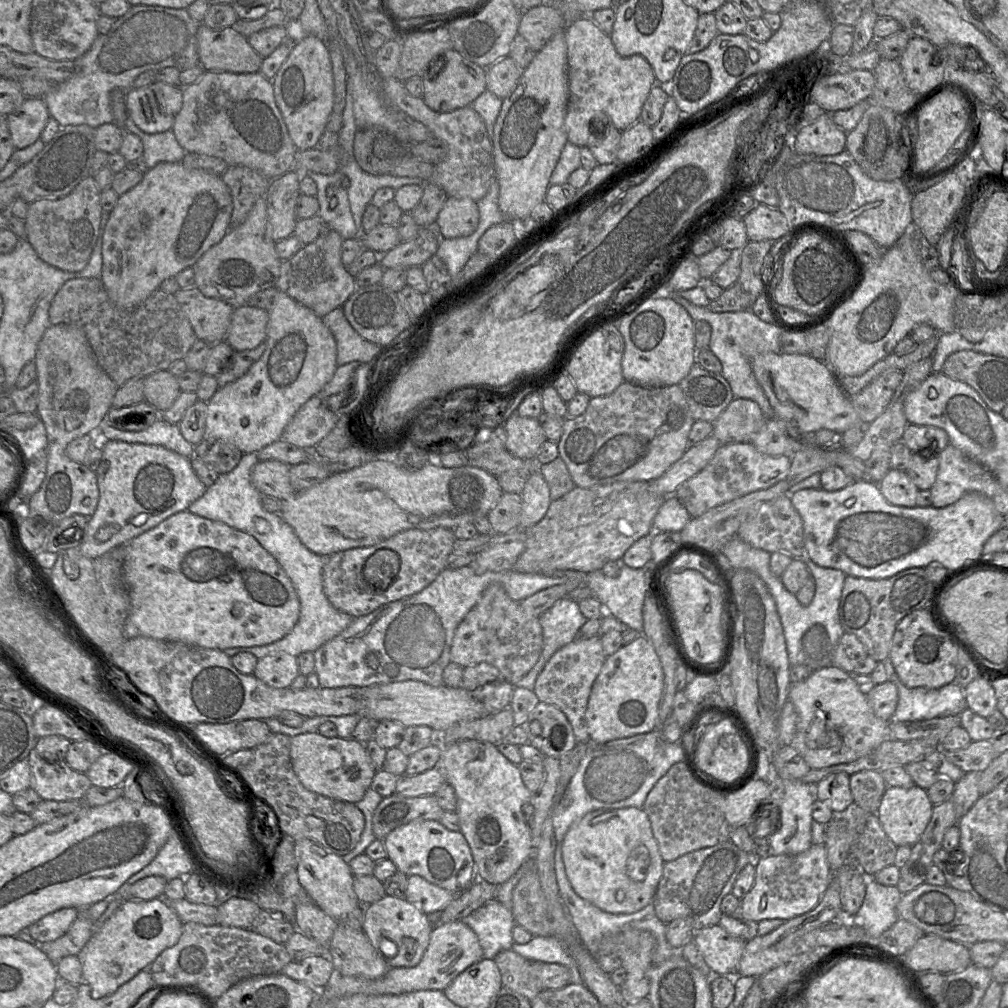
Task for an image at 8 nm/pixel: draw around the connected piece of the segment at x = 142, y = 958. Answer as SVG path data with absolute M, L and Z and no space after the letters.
M155 898L152 900L127 900L125 901L103 924L98 932L95 932L86 943L84 948L77 955L82 964L82 975L83 980L91 988L91 997L93 999L103 998L105 996L113 994L121 985L131 980L137 973L149 967L153 961L158 957L158 955L177 944L179 941L182 932L183 932L184 923L179 919L177 914L167 905L167 900L165 898Z

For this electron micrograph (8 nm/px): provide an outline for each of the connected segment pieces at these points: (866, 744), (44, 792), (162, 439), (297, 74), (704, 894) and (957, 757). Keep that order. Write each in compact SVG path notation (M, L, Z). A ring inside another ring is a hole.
M836 666L824 667L813 671L804 681L791 683L788 700L794 704L797 713L796 732L789 746L798 751L810 769L822 769L832 765L853 762L867 755L890 738L890 721L884 721L873 713L866 694L859 689L853 674L845 672ZM822 714L825 714L826 717L825 741L827 743L824 745L818 744L818 742L811 739L812 722L816 715Z
M36 754L27 759L31 769L30 788L43 800L80 800L92 785L85 773L73 770L65 760L47 761Z
M162 419L140 432L121 431L103 423L98 429L98 437L110 441L159 445L189 459L194 456L195 446L183 438L178 424L170 424Z
M304 35L272 79L274 97L289 135L298 150L315 148L333 112L334 79L327 44Z
M727 840L664 862L662 877L652 901L657 917L665 924L675 919L685 919L694 932L717 925L722 915L722 899L731 892L741 870L755 859L754 854L741 850Z
M989 740L972 741L965 748L944 753L946 758L964 773L983 772L1000 755Z

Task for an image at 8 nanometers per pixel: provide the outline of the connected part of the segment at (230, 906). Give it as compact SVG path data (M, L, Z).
M234 897L217 906L217 925L248 929L260 912L252 900Z

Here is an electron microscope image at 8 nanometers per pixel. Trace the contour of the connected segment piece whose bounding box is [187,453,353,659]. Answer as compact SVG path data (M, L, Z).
M255 453L243 454L238 465L228 473L219 474L216 481L206 489L200 498L190 504L187 511L200 517L222 522L254 537L285 571L299 598L299 619L291 632L282 639L268 645L229 648L223 652L229 657L242 652L251 653L257 659L280 652L298 657L303 652L313 653L339 635L350 625L353 617L335 609L325 595L322 577L325 557L306 548L294 530L279 514L263 509L262 494L253 486L250 479L251 470L257 462L259 459Z

